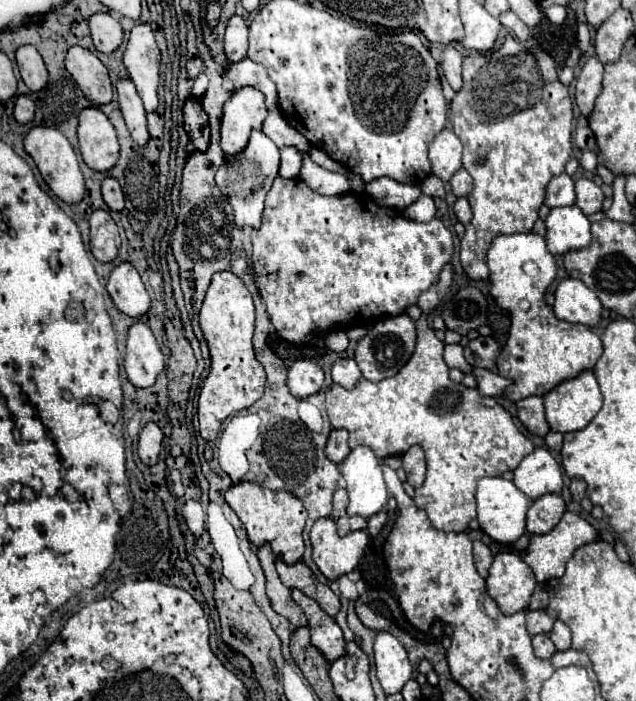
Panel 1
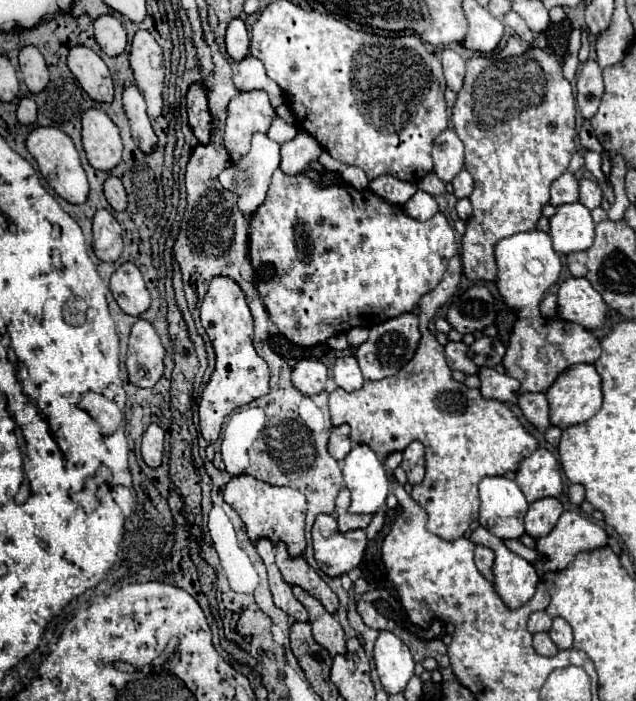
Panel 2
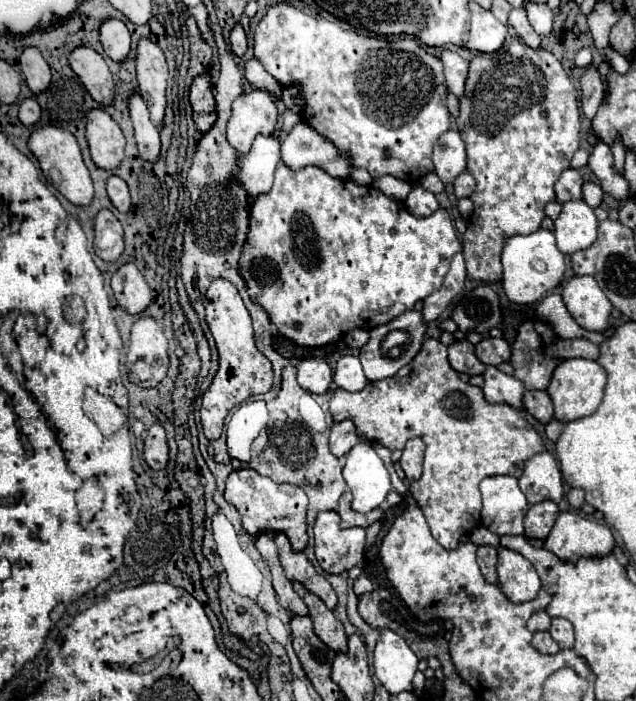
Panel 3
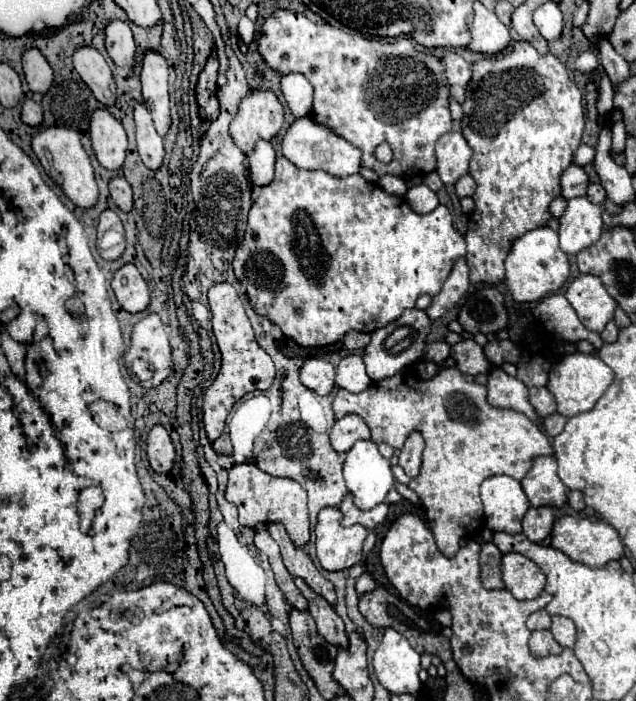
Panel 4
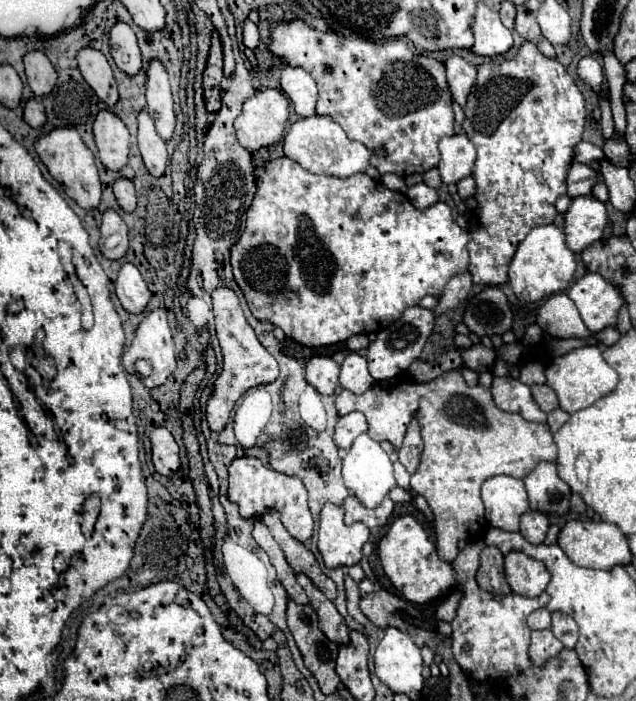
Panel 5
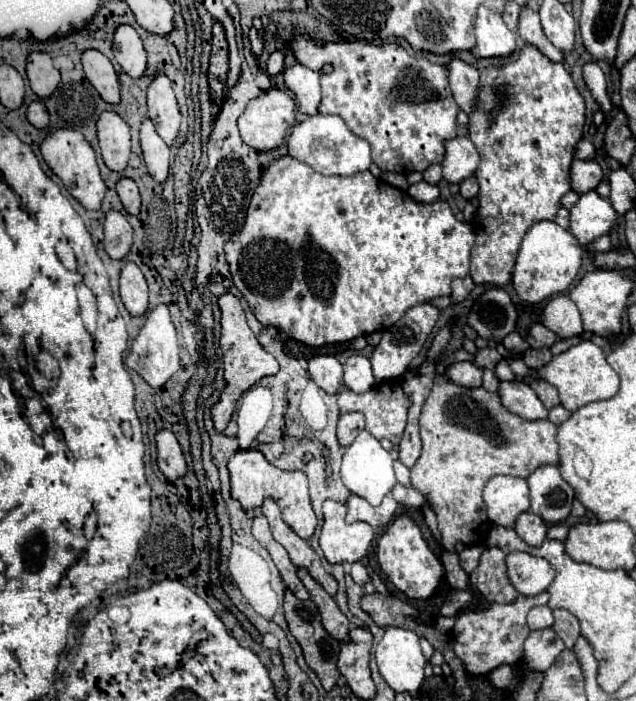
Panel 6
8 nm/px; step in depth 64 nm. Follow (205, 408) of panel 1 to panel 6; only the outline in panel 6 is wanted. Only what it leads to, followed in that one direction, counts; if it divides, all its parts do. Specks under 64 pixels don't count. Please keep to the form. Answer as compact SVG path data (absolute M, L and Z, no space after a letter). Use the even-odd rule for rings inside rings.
M226 292L226 294L218 296L218 306L220 306L220 312L222 312L222 316L220 316L220 326L222 326L222 330L220 330L220 348L222 348L222 354L224 354L224 382L226 382L226 386L224 386L218 402L212 406L210 416L212 416L214 428L218 432L224 432L224 428L228 426L228 422L232 418L232 412L234 412L234 406L236 406L238 398L248 388L258 384L262 378L274 376L278 372L278 362L270 352L266 352L260 346L260 342L252 334L250 326L246 324L240 300L232 292Z

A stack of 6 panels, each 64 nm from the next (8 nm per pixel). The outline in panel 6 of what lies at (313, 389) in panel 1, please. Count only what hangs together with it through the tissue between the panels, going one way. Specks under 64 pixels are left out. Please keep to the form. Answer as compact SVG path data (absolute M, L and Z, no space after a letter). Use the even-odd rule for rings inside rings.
M314 356L308 362L308 374L326 394L336 394L342 382L342 364L334 356Z

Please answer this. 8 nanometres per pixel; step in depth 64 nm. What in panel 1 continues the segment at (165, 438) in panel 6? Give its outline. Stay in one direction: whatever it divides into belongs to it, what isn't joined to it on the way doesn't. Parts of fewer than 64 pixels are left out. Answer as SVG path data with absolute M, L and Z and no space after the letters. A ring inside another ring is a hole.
M148 422L142 432L140 432L140 440L138 440L138 456L146 466L152 466L158 462L158 454L162 448L162 430L158 428L158 424Z

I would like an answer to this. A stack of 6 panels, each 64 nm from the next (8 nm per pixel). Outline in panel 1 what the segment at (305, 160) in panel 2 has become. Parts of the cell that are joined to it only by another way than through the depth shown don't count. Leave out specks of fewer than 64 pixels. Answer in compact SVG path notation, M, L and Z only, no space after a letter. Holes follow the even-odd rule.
M280 148L280 156L282 156L282 164L280 164L280 176L294 180L298 178L300 173L300 164L302 164L302 154L298 154L298 150L294 148Z

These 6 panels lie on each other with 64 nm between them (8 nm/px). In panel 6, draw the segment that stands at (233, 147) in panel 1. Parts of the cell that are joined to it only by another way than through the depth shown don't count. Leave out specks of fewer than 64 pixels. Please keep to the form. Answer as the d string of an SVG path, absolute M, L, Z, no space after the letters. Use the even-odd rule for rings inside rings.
M266 90L250 100L238 118L240 138L258 152L278 148L286 138L286 130L294 124L294 110L296 104L288 92Z

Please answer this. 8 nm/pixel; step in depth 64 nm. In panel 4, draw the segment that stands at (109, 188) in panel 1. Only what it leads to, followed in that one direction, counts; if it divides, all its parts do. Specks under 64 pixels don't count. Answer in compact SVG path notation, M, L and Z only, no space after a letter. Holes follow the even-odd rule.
M120 176L112 178L110 184L108 184L108 188L110 188L110 196L116 202L116 206L122 212L130 212L132 210L132 188L126 182L126 178L120 178Z

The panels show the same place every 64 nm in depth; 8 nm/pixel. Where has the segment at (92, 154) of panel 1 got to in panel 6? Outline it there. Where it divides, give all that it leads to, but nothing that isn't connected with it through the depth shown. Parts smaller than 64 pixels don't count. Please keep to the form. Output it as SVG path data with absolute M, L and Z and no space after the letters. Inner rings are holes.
M102 112L98 122L98 142L106 166L114 172L122 172L130 158L130 128L116 112Z

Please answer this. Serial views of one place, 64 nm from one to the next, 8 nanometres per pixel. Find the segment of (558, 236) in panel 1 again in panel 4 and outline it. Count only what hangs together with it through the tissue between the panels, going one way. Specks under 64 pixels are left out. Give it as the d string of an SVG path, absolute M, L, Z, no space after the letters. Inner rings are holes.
M586 196L568 200L566 212L560 216L560 248L574 256L592 246L602 232L602 206L592 204Z

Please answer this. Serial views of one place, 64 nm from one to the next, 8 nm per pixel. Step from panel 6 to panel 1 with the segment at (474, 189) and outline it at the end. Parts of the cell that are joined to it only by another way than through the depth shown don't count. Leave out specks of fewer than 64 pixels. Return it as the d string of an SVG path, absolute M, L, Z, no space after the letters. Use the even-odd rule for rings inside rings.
M460 168L460 170L452 176L450 186L452 186L452 192L454 192L456 196L468 196L468 194L472 192L474 182L472 182L470 174L468 174L464 168Z

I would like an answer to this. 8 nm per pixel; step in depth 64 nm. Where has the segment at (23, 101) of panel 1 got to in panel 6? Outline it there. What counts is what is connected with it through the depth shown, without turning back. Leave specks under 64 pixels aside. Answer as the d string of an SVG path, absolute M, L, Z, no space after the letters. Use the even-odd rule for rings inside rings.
M34 100L28 110L26 110L26 118L34 128L46 128L48 126L48 112L46 106L40 100Z

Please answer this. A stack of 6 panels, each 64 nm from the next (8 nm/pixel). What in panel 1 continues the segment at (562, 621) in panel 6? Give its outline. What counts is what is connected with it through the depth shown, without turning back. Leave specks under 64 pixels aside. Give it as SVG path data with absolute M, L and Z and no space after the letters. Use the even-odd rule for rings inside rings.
M556 620L550 632L550 640L554 642L556 650L568 650L570 648L570 628L564 622Z

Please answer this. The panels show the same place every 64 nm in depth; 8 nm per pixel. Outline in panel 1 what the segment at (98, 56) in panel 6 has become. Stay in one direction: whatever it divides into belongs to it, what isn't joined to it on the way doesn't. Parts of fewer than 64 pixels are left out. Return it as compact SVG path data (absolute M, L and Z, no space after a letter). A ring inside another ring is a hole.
M72 46L66 54L66 70L84 92L84 96L94 104L108 104L112 100L112 86L106 66L86 48Z

